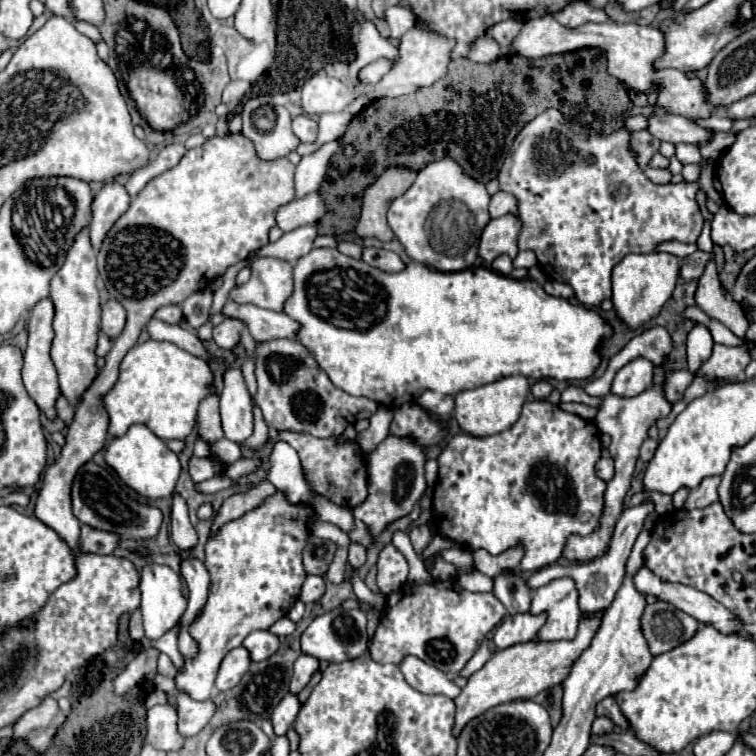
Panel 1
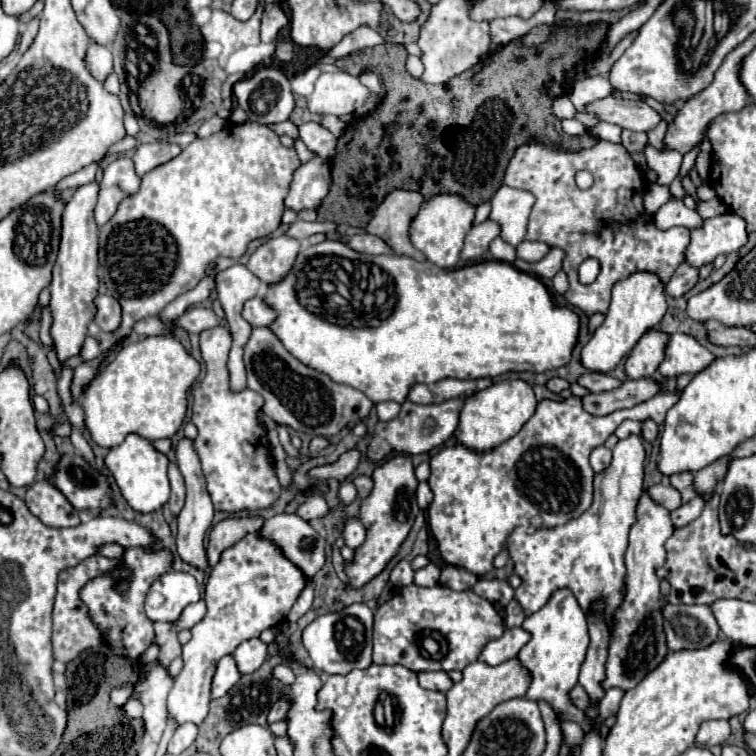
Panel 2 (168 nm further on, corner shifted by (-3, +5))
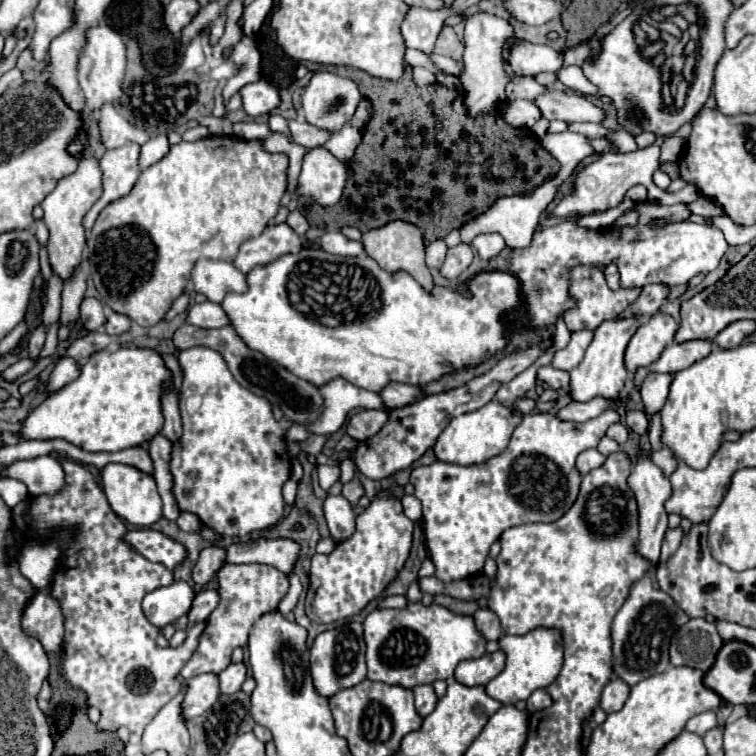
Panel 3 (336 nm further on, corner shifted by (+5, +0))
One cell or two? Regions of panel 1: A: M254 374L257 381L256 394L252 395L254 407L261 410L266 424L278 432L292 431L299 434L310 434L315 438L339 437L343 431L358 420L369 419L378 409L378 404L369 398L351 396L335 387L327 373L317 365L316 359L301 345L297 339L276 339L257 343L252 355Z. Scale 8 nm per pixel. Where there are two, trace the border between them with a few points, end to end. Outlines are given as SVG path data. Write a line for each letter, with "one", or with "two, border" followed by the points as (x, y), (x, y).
A: one

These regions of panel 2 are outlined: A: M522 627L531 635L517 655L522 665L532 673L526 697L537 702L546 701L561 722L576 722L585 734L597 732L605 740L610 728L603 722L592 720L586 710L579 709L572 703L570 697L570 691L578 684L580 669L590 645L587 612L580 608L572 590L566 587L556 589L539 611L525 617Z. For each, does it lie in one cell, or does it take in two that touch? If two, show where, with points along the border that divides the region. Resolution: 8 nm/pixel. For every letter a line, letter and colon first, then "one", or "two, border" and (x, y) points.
A: one

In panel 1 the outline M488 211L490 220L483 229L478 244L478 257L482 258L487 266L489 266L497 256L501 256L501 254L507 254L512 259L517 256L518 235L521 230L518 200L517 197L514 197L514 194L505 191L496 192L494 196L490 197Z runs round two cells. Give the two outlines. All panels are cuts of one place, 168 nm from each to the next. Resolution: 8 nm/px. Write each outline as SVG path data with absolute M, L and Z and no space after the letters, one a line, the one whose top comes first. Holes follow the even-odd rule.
M498 191L494 196L490 197L488 211L490 219L507 215L516 216L517 219L520 219L517 197L514 197L514 194L510 194L510 192Z
M507 215L490 219L480 235L478 257L482 258L487 266L501 254L515 258L518 254L520 230L521 220L516 216Z

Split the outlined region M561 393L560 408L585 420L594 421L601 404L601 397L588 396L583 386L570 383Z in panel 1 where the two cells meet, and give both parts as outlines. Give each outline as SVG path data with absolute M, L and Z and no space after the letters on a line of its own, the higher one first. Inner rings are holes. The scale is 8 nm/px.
M570 383L561 393L561 403L583 403L598 408L601 404L601 397L588 396L583 386L578 383Z
M560 403L560 408L589 421L594 421L598 414L598 408L583 403Z

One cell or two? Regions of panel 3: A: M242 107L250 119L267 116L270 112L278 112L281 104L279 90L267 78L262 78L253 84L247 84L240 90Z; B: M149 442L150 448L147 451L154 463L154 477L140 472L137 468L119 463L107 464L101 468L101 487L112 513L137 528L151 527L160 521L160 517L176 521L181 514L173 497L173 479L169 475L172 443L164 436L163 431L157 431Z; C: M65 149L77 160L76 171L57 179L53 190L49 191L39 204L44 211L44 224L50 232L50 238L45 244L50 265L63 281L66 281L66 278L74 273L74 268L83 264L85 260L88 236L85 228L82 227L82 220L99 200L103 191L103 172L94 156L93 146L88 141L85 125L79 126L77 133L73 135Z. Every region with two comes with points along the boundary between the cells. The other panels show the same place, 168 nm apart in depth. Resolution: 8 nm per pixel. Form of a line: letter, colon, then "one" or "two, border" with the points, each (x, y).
A: one
B: two, border (153, 477), (162, 503), (163, 516)
C: one

